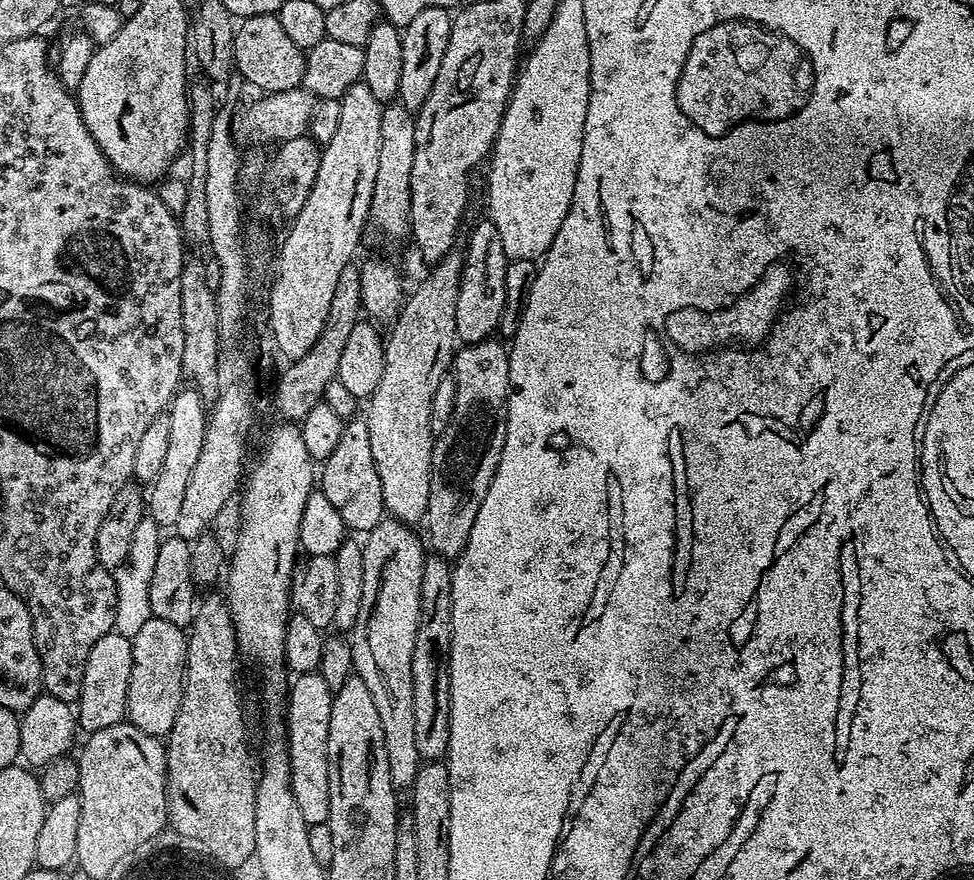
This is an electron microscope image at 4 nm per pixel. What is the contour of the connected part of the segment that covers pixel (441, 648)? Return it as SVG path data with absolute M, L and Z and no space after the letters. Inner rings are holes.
M429 555L422 566L420 621L416 636L410 641L412 681L414 682L414 742L425 761L439 760L447 753L450 738L450 638L454 586L453 565L444 557Z

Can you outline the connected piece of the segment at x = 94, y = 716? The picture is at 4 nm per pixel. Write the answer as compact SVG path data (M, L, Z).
M115 630L102 634L98 642L94 642L94 647L90 649L90 658L86 658L86 670L82 674L82 694L78 701L78 724L81 729L85 728L85 733L91 734L98 730L106 730L106 726L114 726L125 719L128 710L128 691L130 690L130 670L132 669L132 638L124 637Z

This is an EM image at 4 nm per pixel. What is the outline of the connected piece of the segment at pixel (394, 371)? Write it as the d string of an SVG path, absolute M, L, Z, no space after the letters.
M453 250L431 265L428 277L417 286L416 292L409 291L401 303L396 319L391 321L384 341L384 365L378 390L367 401L370 450L374 453L374 466L382 482L382 498L389 517L401 520L409 526L423 521L428 514L430 502L430 474L432 473L432 446L434 437L430 430L430 402L438 382L449 375L458 348L456 339L456 303L460 279L464 269L464 253Z

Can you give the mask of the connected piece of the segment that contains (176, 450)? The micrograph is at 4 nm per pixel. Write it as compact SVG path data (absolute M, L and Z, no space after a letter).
M184 386L173 396L167 417L170 422L170 443L166 450L166 458L158 478L146 492L147 515L161 530L175 529L178 514L182 514L186 485L190 482L190 474L194 474L194 466L202 454L202 438L206 434L209 413L206 411L206 401L199 392L191 386Z

